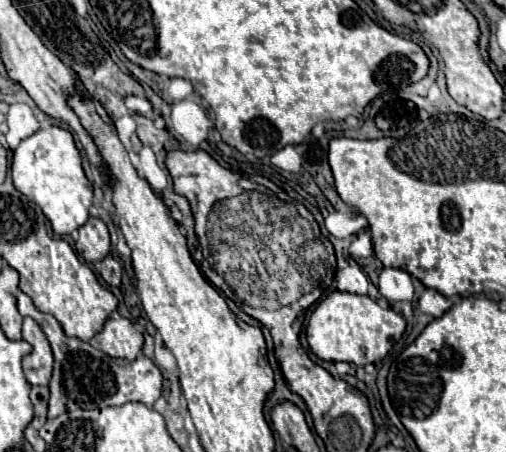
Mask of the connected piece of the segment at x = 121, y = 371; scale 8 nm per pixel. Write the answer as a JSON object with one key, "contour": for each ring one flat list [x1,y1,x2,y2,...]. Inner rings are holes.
{"contour":[[23,291,17,295,17,305,19,313,25,317,33,317,43,333,47,335,53,355,55,355,55,369,53,369,53,379,49,383,51,389,51,399,49,399,49,419,55,419,67,411,75,409,103,409,103,407,113,407,113,405,123,405,129,401,139,401,147,407,151,407,159,395,161,395,161,371,157,365,145,357,139,355,135,361,125,361,125,359,115,359,109,357,107,353,91,347,87,341,73,341,67,337,59,325,59,321,53,315,41,313,31,297,27,297]]}

